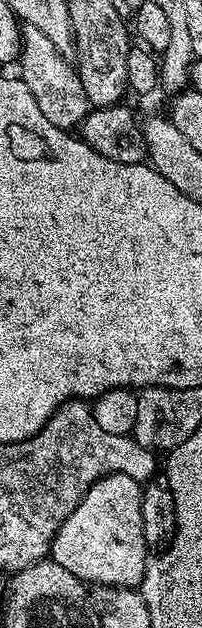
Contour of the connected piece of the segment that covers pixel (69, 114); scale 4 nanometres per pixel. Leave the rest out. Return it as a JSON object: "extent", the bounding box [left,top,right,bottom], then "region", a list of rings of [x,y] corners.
{"extent":[17,24,89,131],"region":[[[24,24],[21,29],[19,39],[19,55],[17,58],[18,76],[33,91],[33,99],[37,99],[37,107],[41,107],[41,115],[53,123],[53,127],[66,129],[68,131],[82,126],[83,118],[89,112],[85,87],[81,87],[76,68],[71,65],[68,58],[57,47],[53,47],[53,42],[44,35],[42,31],[37,31],[37,27]]]}

